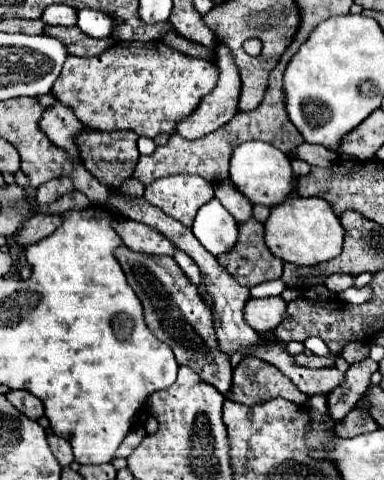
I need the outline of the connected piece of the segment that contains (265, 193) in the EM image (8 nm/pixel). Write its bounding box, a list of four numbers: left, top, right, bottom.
[230,142,294,206]

